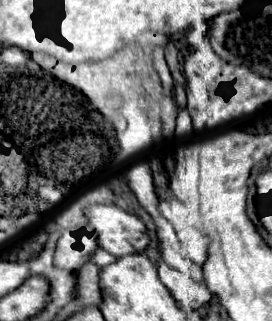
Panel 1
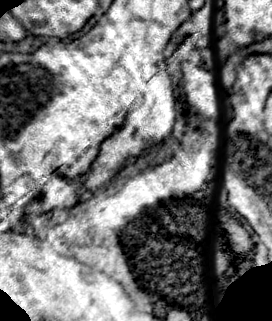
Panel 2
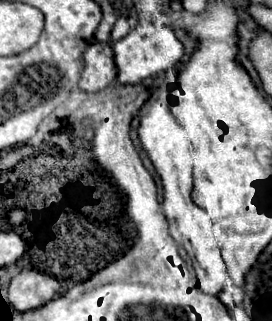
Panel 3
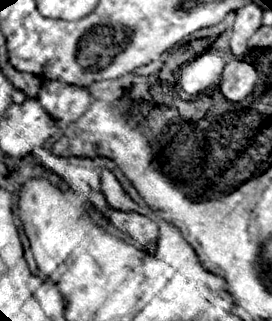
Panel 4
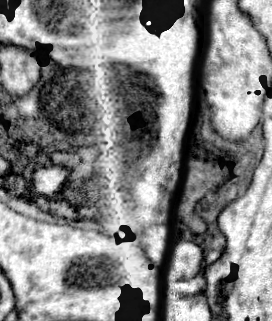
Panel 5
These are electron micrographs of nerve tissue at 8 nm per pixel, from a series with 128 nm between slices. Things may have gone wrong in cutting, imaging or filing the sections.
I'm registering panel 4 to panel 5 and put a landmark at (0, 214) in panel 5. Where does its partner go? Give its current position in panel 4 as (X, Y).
(200, 20)

